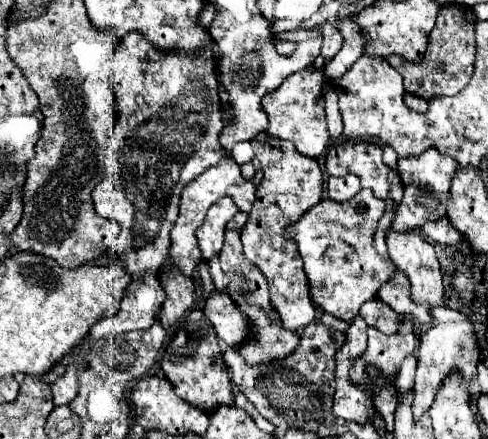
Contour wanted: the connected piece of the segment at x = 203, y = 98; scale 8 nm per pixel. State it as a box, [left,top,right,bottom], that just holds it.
[49,35,225,405]

